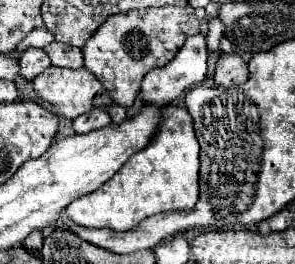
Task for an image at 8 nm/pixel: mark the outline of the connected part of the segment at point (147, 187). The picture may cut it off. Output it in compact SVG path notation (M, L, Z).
M179 106L163 108L159 132L147 148L133 154L127 164L99 190L73 200L65 214L79 226L111 228L117 232L135 228L141 220L179 208L193 208L199 200L199 142L191 114Z

